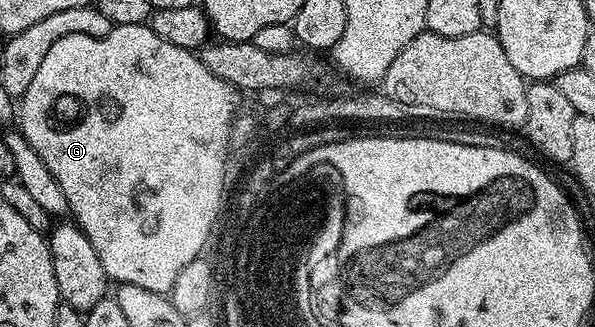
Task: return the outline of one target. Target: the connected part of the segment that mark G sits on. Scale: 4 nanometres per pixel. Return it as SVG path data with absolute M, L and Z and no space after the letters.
M147 23L116 25L104 37L65 35L65 39L57 39L57 43L49 47L45 59L41 59L41 67L37 67L37 75L33 75L33 83L29 83L29 91L25 91L18 102L17 125L33 151L41 155L41 163L53 171L53 179L61 183L61 191L65 191L65 199L69 199L74 224L82 229L89 243L93 243L101 259L101 267L105 267L112 282L170 294L177 275L181 275L190 262L190 252L199 249L199 240L205 239L207 224L214 218L225 129L234 123L234 117L241 109L239 97L240 90L225 83L225 79L217 79L217 75L213 75L213 71L209 71L209 67L205 67L205 63L201 63L192 50L165 43L165 39L158 37Z

